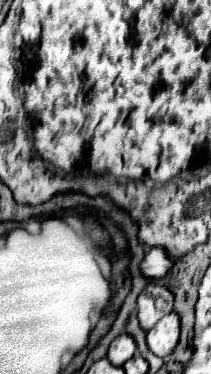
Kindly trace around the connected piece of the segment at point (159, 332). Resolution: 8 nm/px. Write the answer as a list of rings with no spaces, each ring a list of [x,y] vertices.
[[[171,312],[163,316],[149,332],[147,332],[147,344],[149,350],[161,358],[167,358],[175,344],[179,342],[179,314]]]

